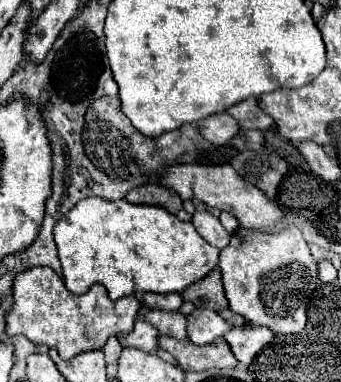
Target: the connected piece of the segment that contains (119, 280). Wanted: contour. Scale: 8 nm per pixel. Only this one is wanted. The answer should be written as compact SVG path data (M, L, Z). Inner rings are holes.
M88 197L76 203L70 213L58 221L54 227L54 239L58 245L58 257L64 269L64 283L68 291L82 295L94 283L100 283L108 289L112 301L132 295L132 293L182 293L188 285L204 279L210 271L218 267L220 251L206 243L190 221L180 221L164 207L132 205L126 199L122 201L104 201L102 197Z

